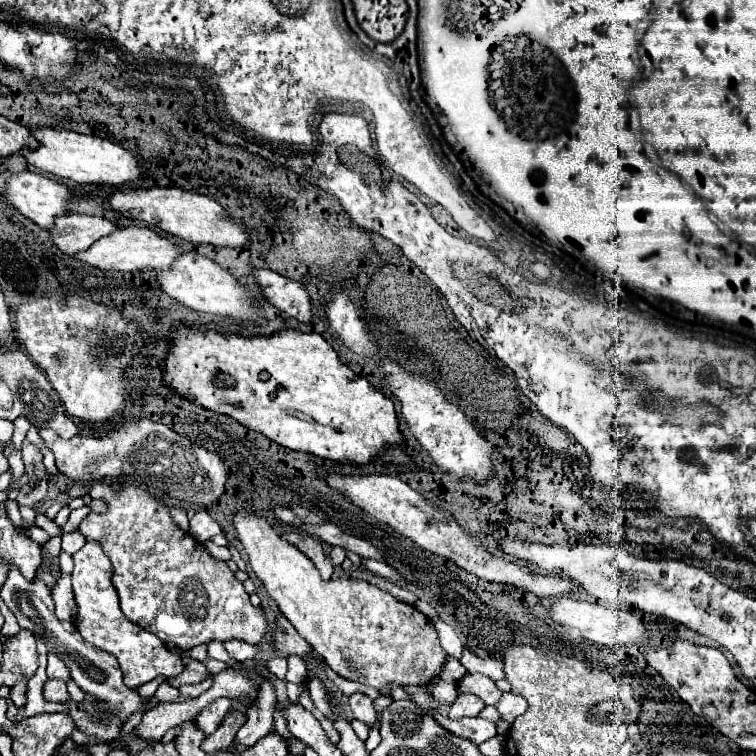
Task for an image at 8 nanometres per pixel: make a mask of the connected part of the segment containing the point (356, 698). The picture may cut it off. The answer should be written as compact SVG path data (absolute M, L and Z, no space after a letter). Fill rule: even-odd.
M355 693L349 697L349 705L351 705L351 711L353 711L353 717L359 719L361 723L365 723L367 727L373 727L375 721L377 721L377 713L373 709L373 699L361 695L361 693Z

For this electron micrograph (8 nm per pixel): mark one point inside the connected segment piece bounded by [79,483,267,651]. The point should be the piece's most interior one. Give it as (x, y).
(167, 582)

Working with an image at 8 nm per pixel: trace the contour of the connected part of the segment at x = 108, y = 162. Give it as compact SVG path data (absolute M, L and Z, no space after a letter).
M37 127L37 129L29 129L29 131L39 141L39 147L37 149L23 147L19 155L25 159L25 163L29 163L41 171L53 173L63 179L71 179L79 185L105 183L105 185L121 187L123 183L133 183L133 181L141 179L141 169L139 169L135 157L117 143L111 143L101 137L81 135L75 131L53 129L53 127Z

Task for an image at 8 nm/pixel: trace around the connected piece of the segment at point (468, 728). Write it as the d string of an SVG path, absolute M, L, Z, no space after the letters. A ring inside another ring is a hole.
M445 717L445 721L437 721L437 723L443 725L447 731L455 733L457 737L473 741L475 745L481 745L487 739L497 735L495 725L491 721L485 721L483 717L465 717L465 719L459 719L459 721Z

